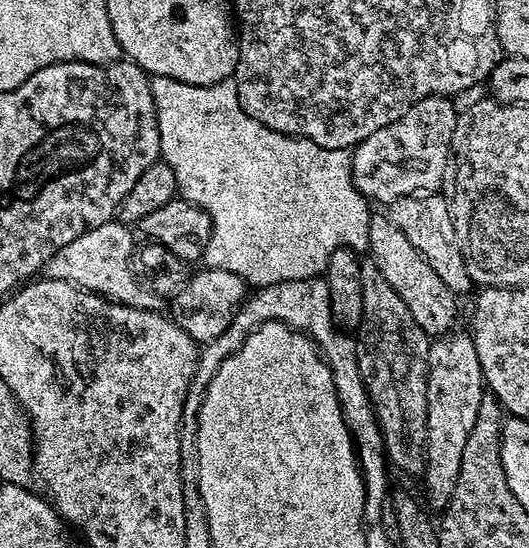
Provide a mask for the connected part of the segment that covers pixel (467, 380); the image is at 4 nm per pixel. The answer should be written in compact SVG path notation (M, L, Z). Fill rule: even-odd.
M455 333L436 337L431 343L427 357L427 447L423 449L421 481L427 489L426 505L432 511L436 510L435 512L446 510L453 496L453 488L457 488L457 472L461 472L461 455L465 452L465 443L469 441L469 432L473 432L473 424L477 424L477 412L481 412L481 400L485 397L483 369L477 356L475 339L470 333Z

